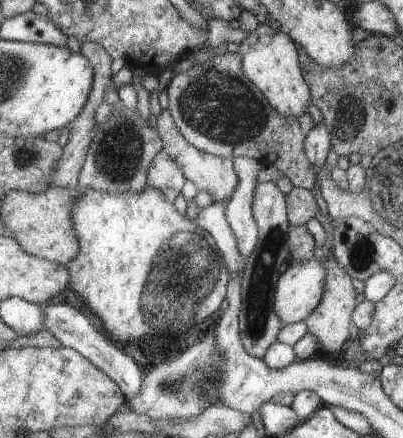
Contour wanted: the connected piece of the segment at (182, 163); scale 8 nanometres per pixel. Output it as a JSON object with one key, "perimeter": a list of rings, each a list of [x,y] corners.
{"perimeter":[[[163,109],[157,115],[154,120],[154,128],[159,132],[159,138],[163,142],[162,152],[169,154],[171,160],[175,160],[179,164],[179,168],[183,168],[185,178],[195,184],[198,192],[203,190],[210,192],[216,202],[227,200],[234,194],[234,191],[238,188],[239,180],[237,171],[234,169],[233,158],[219,157],[198,150],[181,134],[168,110]]]}

